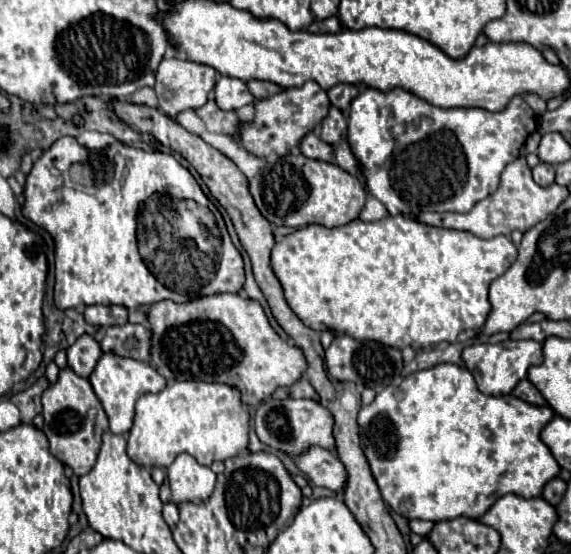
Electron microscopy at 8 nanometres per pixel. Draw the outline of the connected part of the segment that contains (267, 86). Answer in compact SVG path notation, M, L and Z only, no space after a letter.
M249 80L249 82L247 82L247 88L249 88L249 92L251 92L257 100L259 100L259 98L267 98L267 96L277 94L277 92L283 90L283 88L279 88L277 84L267 82L267 80Z

